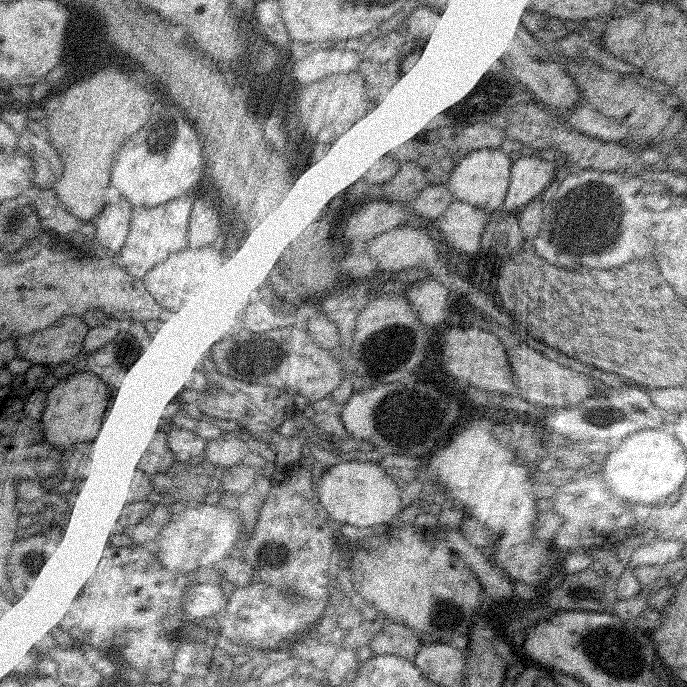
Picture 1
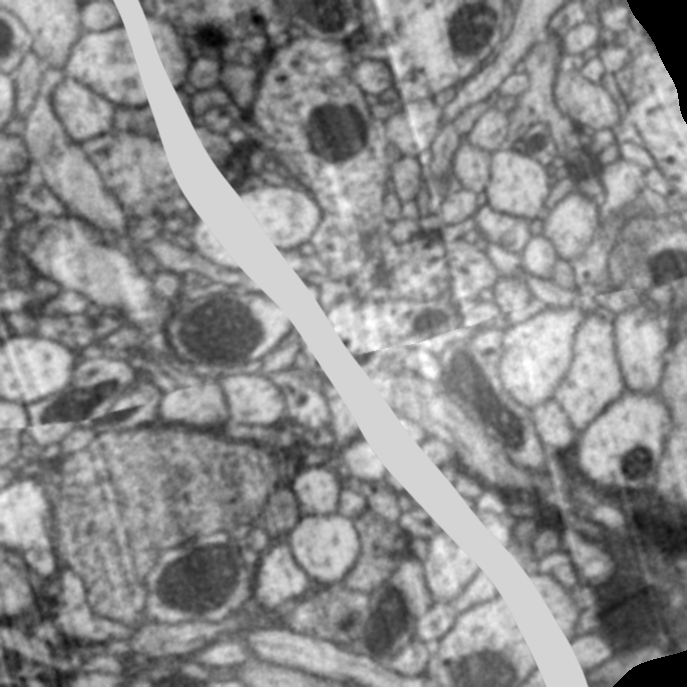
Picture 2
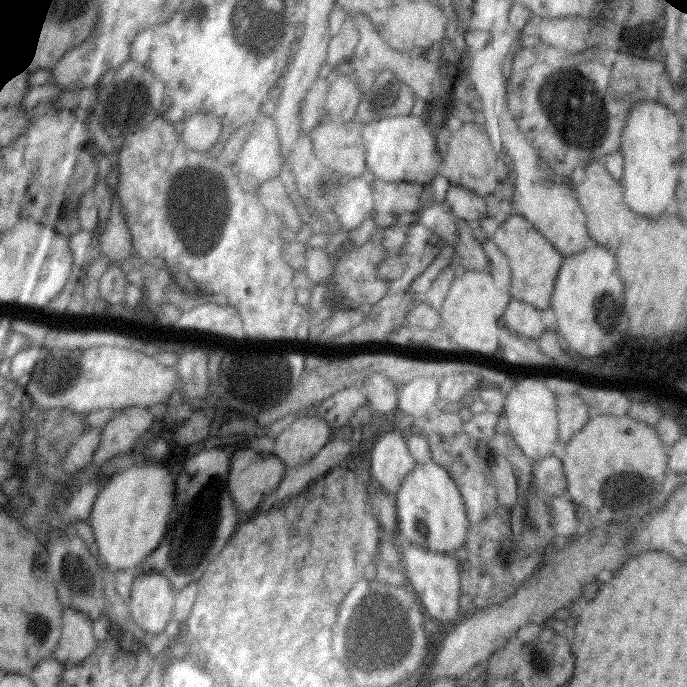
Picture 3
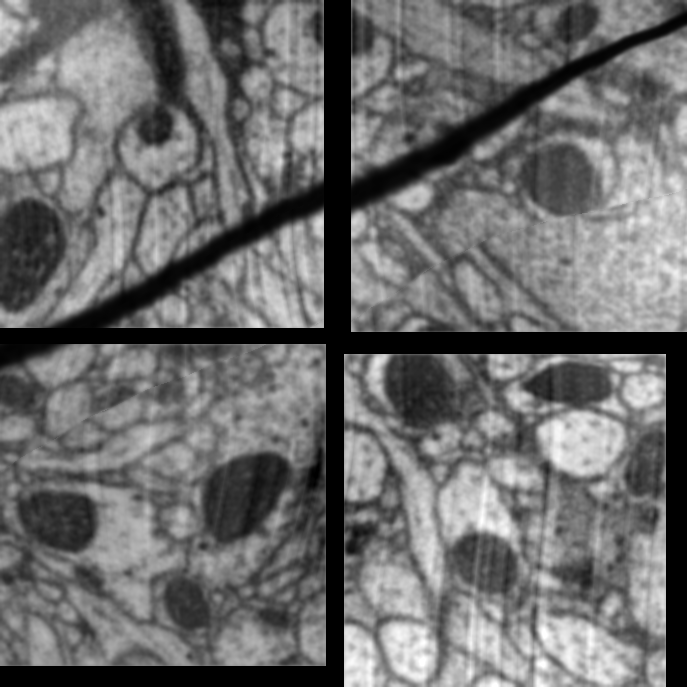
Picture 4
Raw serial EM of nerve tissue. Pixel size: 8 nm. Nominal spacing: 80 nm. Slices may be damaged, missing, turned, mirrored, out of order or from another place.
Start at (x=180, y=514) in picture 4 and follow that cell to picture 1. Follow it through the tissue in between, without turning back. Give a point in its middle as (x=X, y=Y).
(x=203, y=601)

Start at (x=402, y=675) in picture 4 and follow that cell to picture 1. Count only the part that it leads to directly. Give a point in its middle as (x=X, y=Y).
(x=442, y=665)

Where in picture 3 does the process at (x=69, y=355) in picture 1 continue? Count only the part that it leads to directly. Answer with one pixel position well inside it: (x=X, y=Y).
(x=470, y=161)

